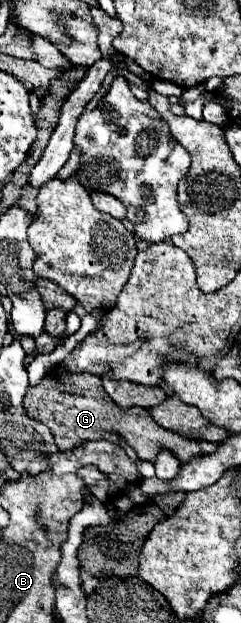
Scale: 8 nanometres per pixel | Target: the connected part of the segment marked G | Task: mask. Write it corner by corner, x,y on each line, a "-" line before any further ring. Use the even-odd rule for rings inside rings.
64,370
64,382
60,376
48,374
38,386
28,388
24,398
24,410
30,418
46,424
56,440
60,450
72,450
74,446
106,438
106,434
120,432
120,436
136,450
140,460
154,462
160,450
172,452
180,464
186,464
194,456
204,456
206,452
198,442
182,438
180,434
158,426
146,408
120,408
102,388
100,376
94,374
70,374

